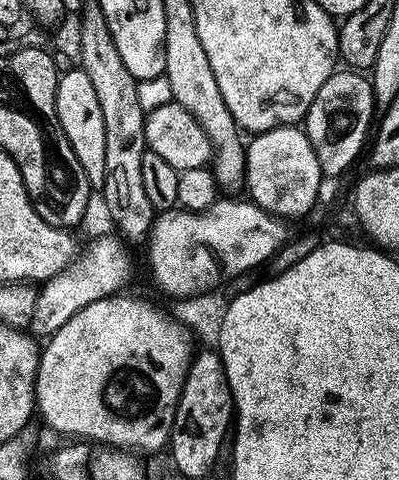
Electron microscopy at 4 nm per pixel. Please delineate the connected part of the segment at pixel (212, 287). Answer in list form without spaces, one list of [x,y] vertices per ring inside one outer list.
[[[215,201],[207,210],[175,208],[161,211],[151,223],[150,270],[162,290],[175,296],[217,291],[220,284],[214,275],[214,262],[222,278],[238,278],[257,266],[271,261],[287,241],[283,221],[254,202]]]

